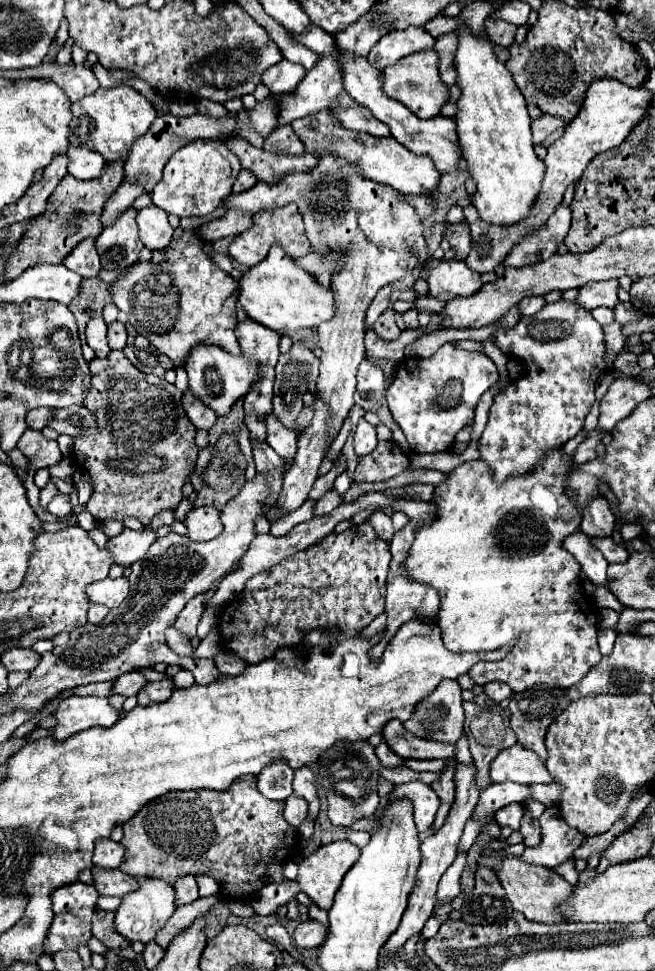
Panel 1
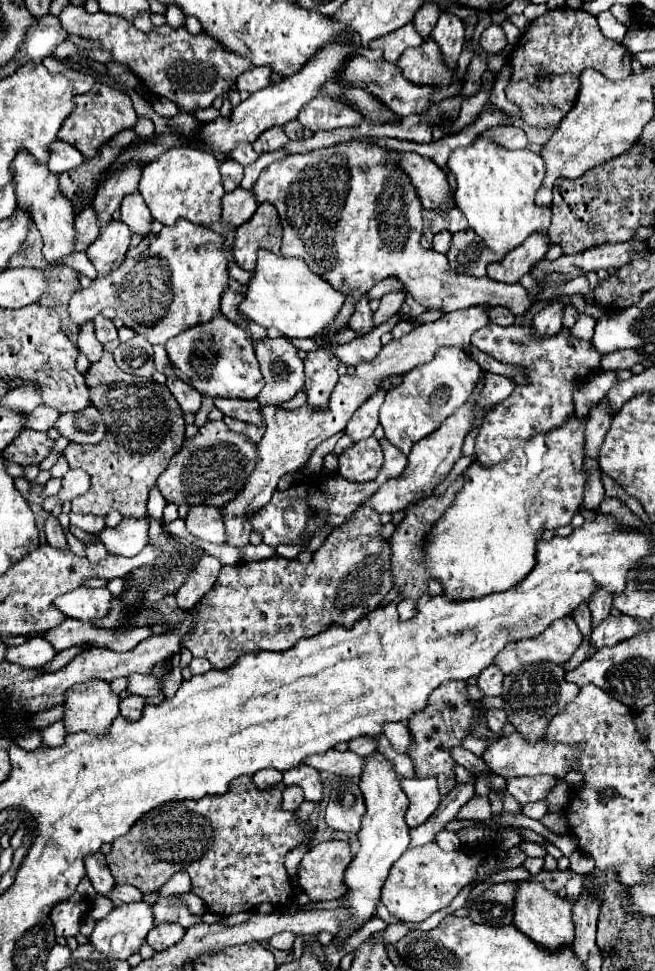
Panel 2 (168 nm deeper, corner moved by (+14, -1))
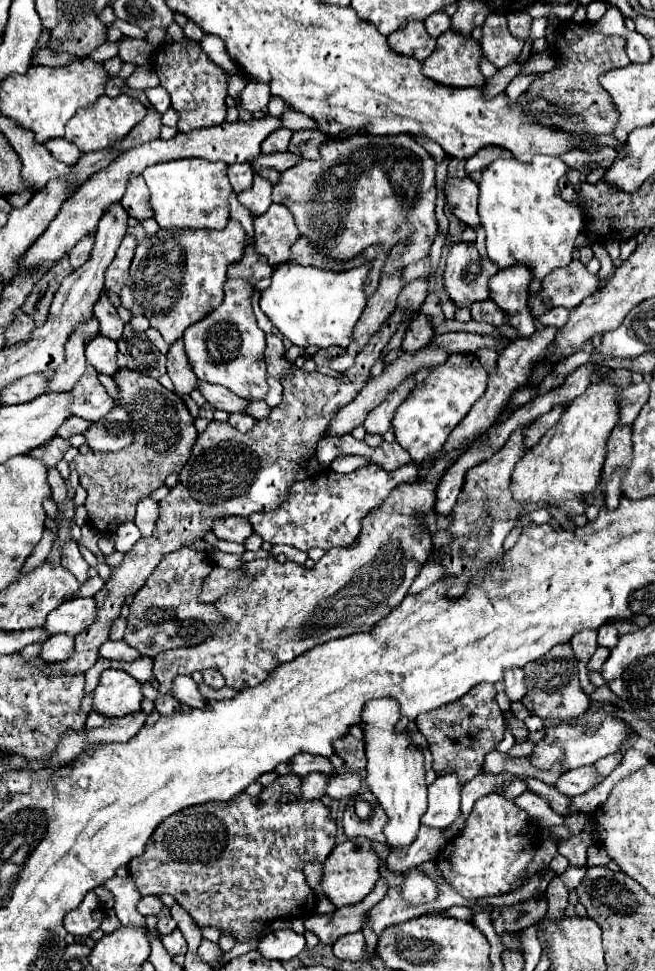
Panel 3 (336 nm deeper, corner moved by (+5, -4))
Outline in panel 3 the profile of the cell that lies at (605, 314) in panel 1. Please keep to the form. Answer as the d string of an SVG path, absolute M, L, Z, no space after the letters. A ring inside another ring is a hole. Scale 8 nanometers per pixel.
M555 307L555 309L551 309L551 311L547 311L545 315L541 315L537 321L541 323L541 325L545 325L545 327L557 327L557 329L561 329L565 323L567 323L567 319L569 319L569 309L563 309L563 307Z

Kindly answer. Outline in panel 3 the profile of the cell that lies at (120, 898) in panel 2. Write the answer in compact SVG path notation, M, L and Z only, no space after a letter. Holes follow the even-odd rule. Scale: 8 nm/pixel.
M143 897L143 899L139 901L137 909L139 909L139 913L141 913L141 915L145 915L145 917L149 917L149 915L157 917L157 915L159 915L159 911L163 909L163 903L161 903L161 899L159 899L159 897Z

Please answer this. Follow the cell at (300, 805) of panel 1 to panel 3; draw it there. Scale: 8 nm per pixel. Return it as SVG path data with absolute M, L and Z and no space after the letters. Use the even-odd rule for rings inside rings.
M309 773L307 777L303 777L303 799L311 801L311 799L321 799L325 795L325 787L327 787L327 777L323 773Z

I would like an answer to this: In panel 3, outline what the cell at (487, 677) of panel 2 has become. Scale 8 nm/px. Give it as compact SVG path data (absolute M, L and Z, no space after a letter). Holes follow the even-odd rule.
M509 669L505 673L505 693L511 701L521 701L523 695L527 693L527 683L525 683L525 671L523 669Z

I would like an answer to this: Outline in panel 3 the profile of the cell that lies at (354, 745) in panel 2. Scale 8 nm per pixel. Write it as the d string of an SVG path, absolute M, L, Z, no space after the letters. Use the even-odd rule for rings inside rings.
M345 735L343 739L339 739L339 743L335 743L335 753L347 761L347 767L351 771L361 771L365 769L365 745L363 741L351 737L351 735Z

